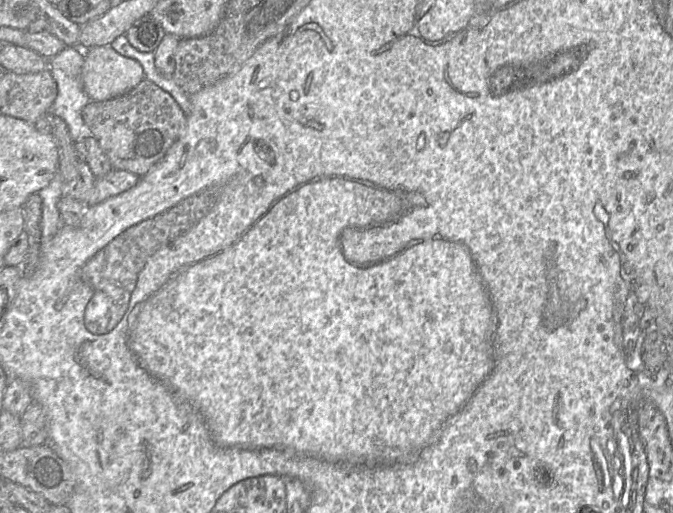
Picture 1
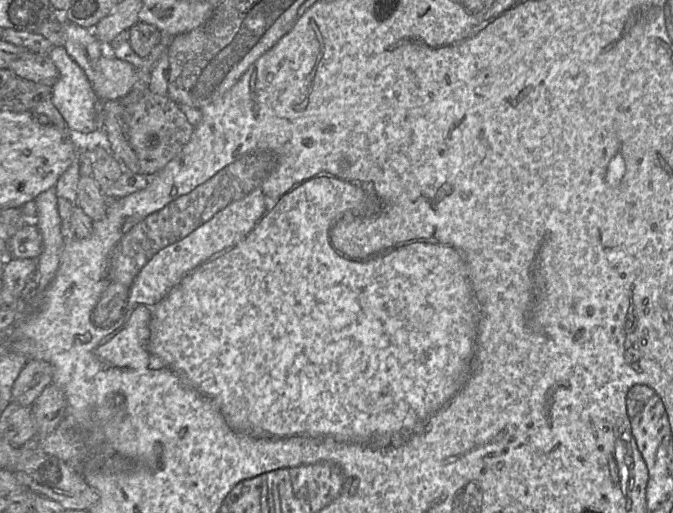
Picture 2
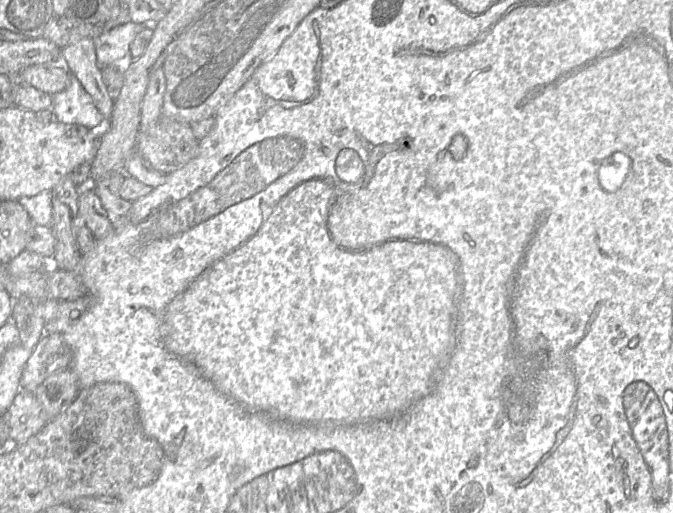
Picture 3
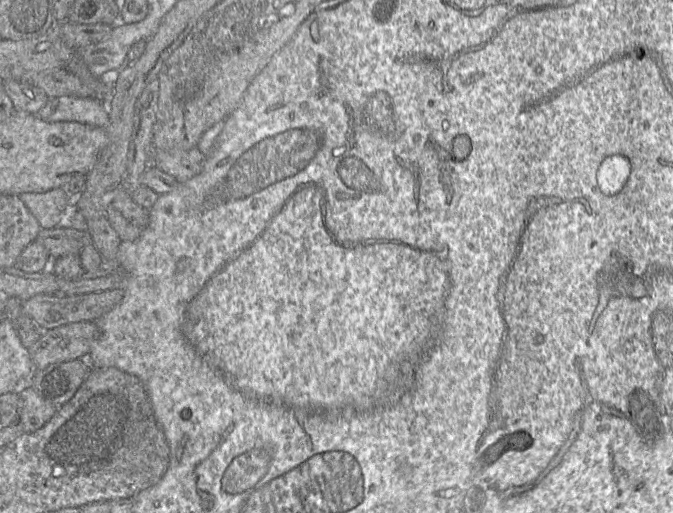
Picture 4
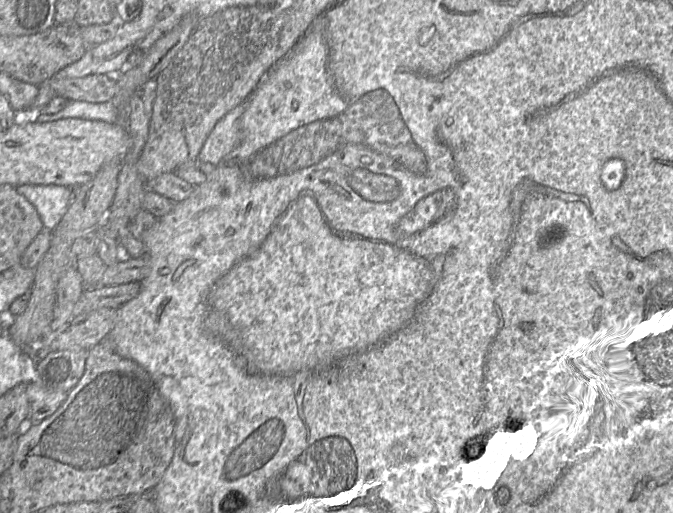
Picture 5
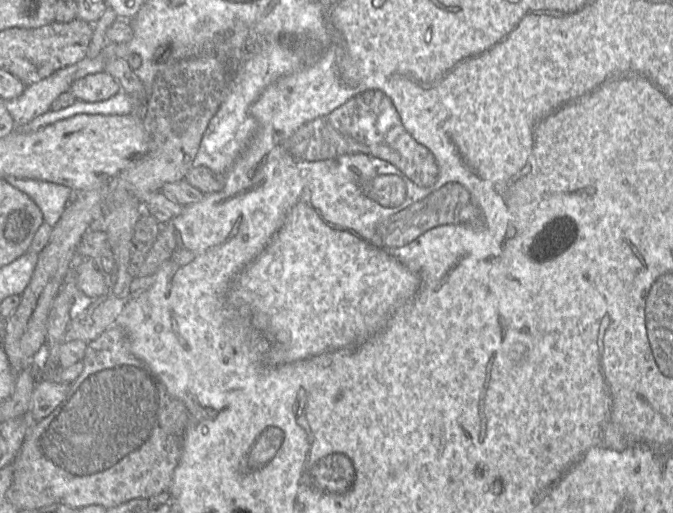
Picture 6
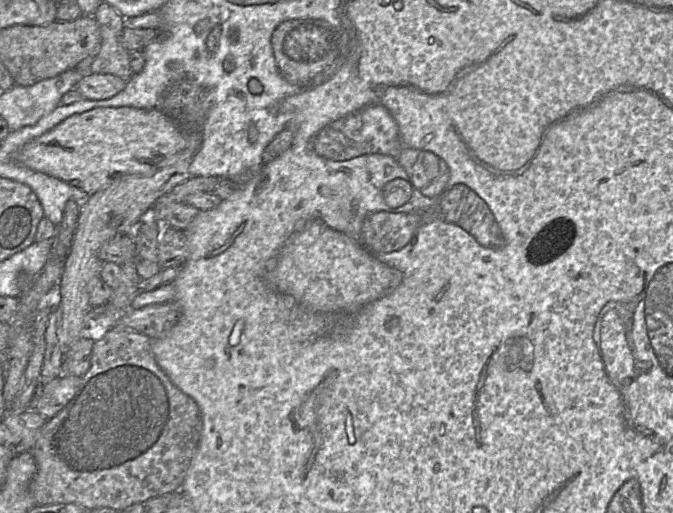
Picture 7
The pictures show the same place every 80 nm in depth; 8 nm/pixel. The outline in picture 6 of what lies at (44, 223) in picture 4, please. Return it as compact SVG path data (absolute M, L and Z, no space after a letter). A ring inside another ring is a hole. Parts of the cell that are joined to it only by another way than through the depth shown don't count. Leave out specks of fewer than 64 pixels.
M4 176L3 179L27 194L41 210L44 222L52 227L55 226L66 208L66 201L72 190L70 187L48 181L13 176Z

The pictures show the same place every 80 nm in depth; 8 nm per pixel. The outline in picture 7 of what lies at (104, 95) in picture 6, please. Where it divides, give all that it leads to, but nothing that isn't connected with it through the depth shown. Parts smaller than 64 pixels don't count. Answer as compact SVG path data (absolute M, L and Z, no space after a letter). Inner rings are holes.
M92 73L83 77L75 89L89 100L103 100L118 94L126 86L124 80L113 74Z

